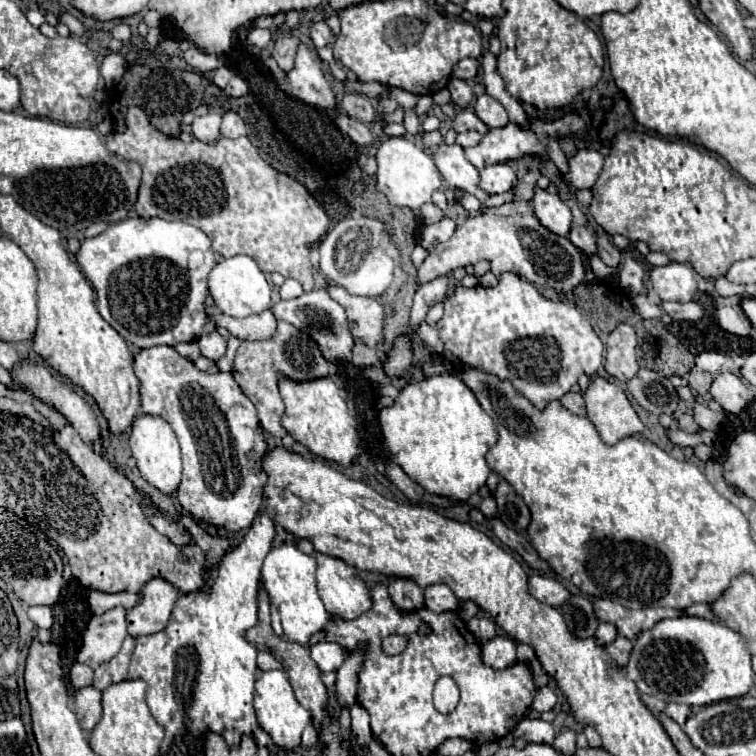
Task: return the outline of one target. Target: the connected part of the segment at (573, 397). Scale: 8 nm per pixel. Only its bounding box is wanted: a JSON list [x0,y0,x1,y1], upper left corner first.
[560,392,586,416]

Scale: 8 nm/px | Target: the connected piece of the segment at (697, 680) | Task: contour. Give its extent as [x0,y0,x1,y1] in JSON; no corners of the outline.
[624,616,754,706]

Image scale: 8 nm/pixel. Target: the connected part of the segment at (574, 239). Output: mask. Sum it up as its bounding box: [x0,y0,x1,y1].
[568,226,596,256]

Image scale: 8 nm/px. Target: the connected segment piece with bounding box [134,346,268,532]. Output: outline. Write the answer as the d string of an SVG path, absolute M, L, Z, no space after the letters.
M152 346L134 354L134 372L140 378L142 392L142 414L154 414L170 422L182 450L184 472L178 488L178 500L186 512L194 518L206 520L214 526L224 526L228 532L248 528L260 510L262 490L266 474L262 470L262 458L268 452L262 428L258 424L256 406L242 392L230 372L202 372L192 360L180 356L172 346Z

